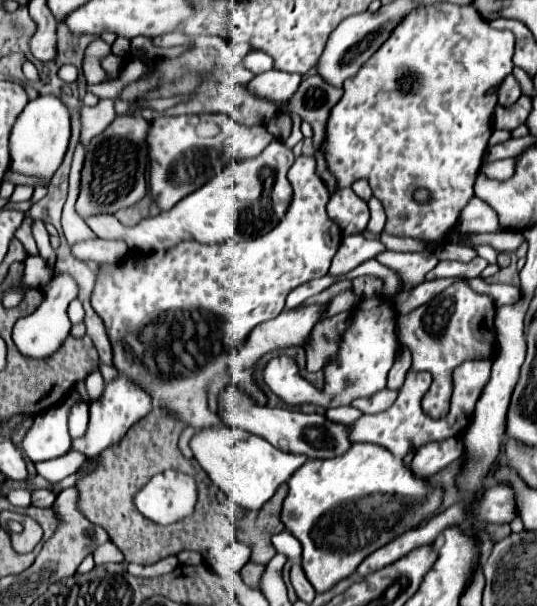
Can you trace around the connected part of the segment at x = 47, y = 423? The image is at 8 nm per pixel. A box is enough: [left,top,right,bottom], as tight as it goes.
[23,392,79,463]

